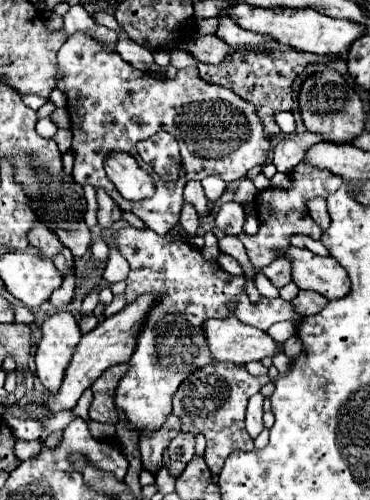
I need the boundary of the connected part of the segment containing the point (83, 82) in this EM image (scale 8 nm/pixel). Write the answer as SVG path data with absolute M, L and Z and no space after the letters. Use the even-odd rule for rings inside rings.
M75 33L63 43L63 47L57 53L57 67L61 71L61 77L57 79L57 89L61 89L67 95L67 111L71 117L71 131L73 131L73 149L77 151L73 179L81 185L89 183L93 187L103 187L111 195L111 199L121 207L121 211L135 213L155 233L167 233L179 223L179 213L183 206L183 190L187 181L191 179L201 181L207 175L219 175L223 181L231 183L231 181L243 179L251 167L263 165L267 161L267 155L271 151L271 139L267 137L267 133L263 133L263 123L259 121L255 107L249 101L243 101L243 97L233 93L231 89L201 81L199 71L195 67L181 69L175 79L155 77L147 71L139 71L131 67L117 53L107 51L101 43L97 43L95 39L83 33ZM155 131L167 131L179 141L181 161L187 171L185 177L177 181L163 181L154 173L151 165L145 163L137 153L135 143L151 137ZM109 149L131 153L138 165L153 176L156 191L151 199L127 201L119 195L115 185L105 175L105 167L103 167Z

